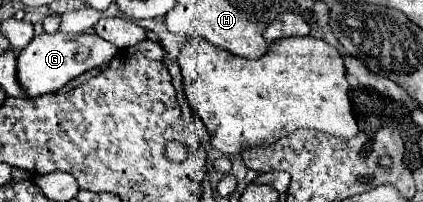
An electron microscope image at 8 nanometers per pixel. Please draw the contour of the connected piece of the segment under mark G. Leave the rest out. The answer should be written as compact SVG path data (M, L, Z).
M42 33L34 37L18 55L16 59L16 77L22 85L28 99L36 99L48 93L54 93L62 89L70 79L82 75L84 71L90 71L94 67L106 65L112 61L112 57L118 53L118 49L100 39L98 35L64 35L64 33Z

